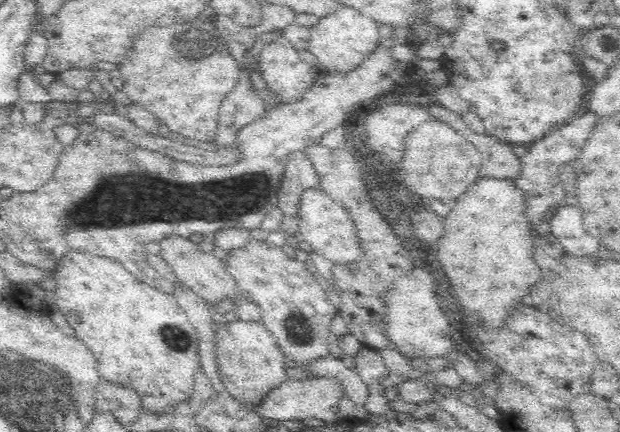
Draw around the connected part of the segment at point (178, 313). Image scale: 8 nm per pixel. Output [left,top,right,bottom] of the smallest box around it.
[52,250,199,412]

